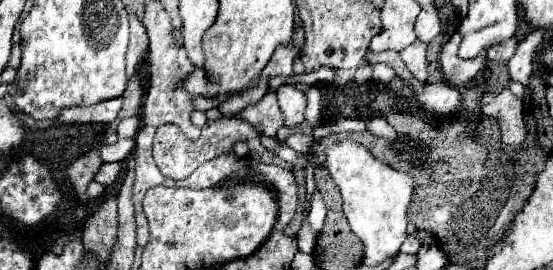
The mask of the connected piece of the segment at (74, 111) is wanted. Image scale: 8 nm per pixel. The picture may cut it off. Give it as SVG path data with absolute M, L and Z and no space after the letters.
M108 99L90 107L66 107L60 111L58 121L72 125L72 123L112 123L118 117L122 107L122 99Z

